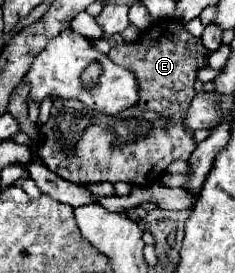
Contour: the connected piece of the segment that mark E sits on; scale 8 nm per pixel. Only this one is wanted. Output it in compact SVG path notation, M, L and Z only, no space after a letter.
M154 21L138 43L114 45L110 51L110 59L116 65L136 75L140 89L138 103L116 115L104 115L90 109L84 111L80 101L54 101L50 119L38 133L38 157L58 177L76 185L98 181L126 181L132 185L156 183L158 175L162 175L172 161L186 161L196 149L192 131L184 129L184 117L194 99L196 71L208 65L208 55L210 51L188 35L180 21Z

